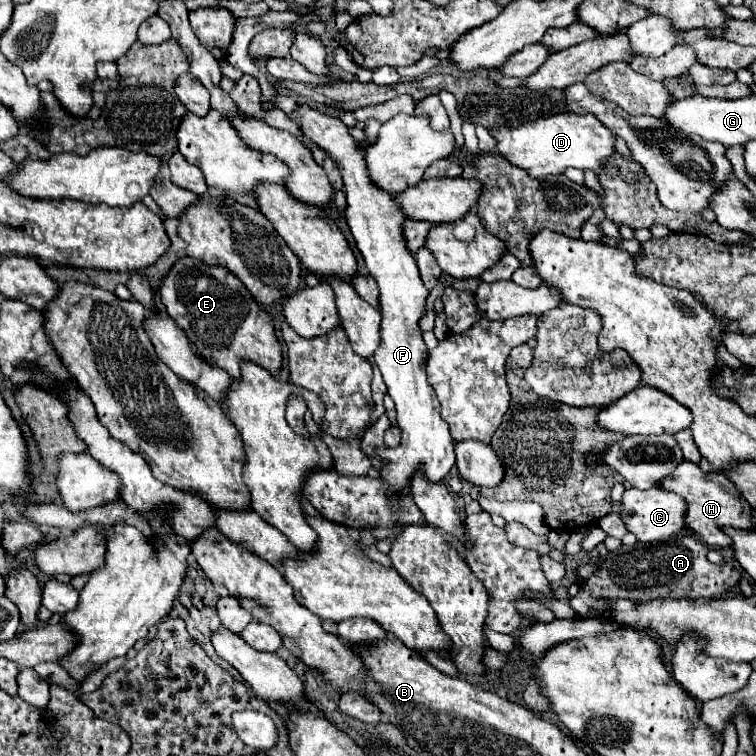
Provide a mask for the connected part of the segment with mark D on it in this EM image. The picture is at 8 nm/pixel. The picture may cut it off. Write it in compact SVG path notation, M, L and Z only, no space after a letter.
M555 114L549 118L539 118L535 122L511 128L511 126L493 126L489 134L495 138L495 154L509 160L511 164L529 172L531 178L543 178L549 174L565 172L567 168L593 170L599 172L607 164L611 152L615 150L615 136L595 118L581 114Z

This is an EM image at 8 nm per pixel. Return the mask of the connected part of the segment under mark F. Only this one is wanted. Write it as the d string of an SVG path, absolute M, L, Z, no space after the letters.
M297 104L289 118L299 124L303 136L311 144L317 144L321 150L325 150L337 164L347 192L347 224L371 276L375 276L379 284L383 344L379 346L379 352L375 352L375 364L379 366L387 384L387 392L395 402L397 424L401 428L401 444L397 448L381 448L377 452L381 458L389 460L389 464L381 470L381 478L387 482L389 492L409 490L409 476L413 476L417 468L423 468L429 480L439 482L455 466L455 440L451 438L447 422L441 418L441 404L425 372L427 346L423 342L419 320L427 312L429 292L419 276L417 260L409 252L407 240L403 236L403 222L407 216L403 216L399 208L397 194L379 188L369 178L365 148L351 136L347 124L307 104Z

